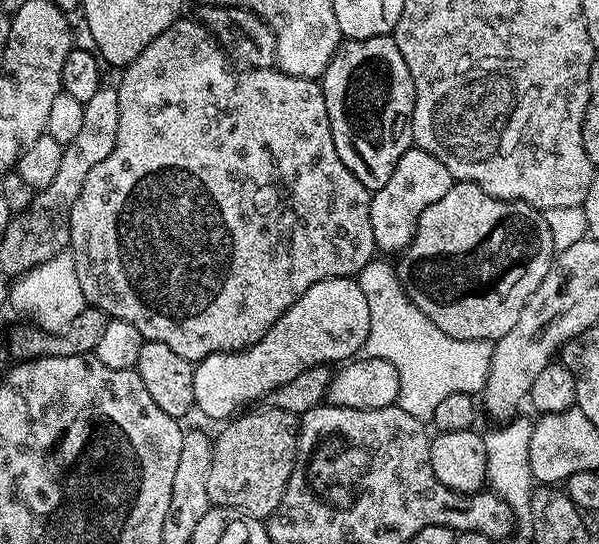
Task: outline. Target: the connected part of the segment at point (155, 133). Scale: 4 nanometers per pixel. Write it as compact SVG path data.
M179 16L163 33L156 35L133 63L121 70L122 78L116 82L120 99L116 147L112 147L108 159L96 163L96 167L88 171L88 179L84 179L84 187L80 187L76 203L72 203L68 249L74 255L80 291L84 291L93 308L104 311L107 318L132 323L143 339L165 343L176 351L176 355L197 363L213 353L238 353L242 349L251 349L266 334L268 327L272 327L272 323L276 323L276 319L280 319L280 315L308 291L308 287L333 277L357 278L358 272L369 261L375 260L376 246L370 218L371 190L366 189L364 183L344 167L340 155L336 155L321 84L317 80L279 73L277 68L232 67L226 50L205 24L186 16Z

